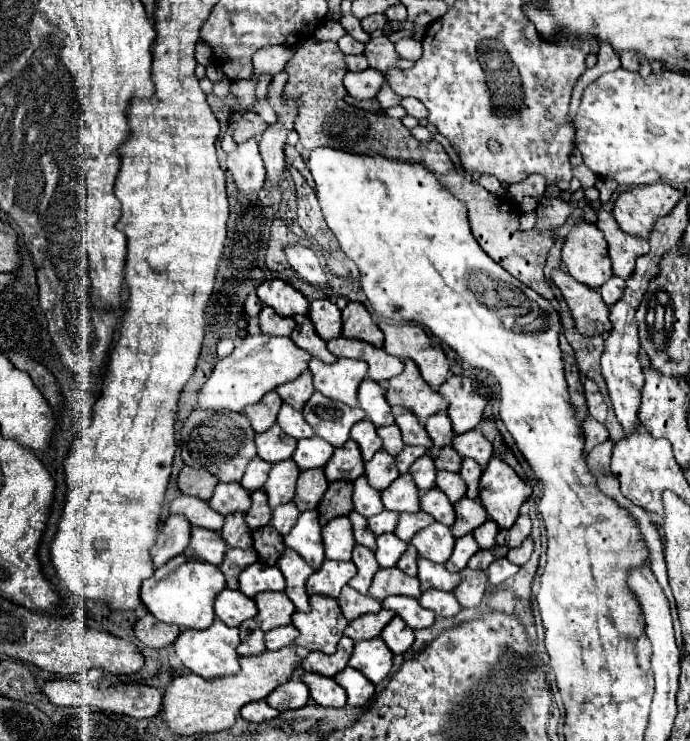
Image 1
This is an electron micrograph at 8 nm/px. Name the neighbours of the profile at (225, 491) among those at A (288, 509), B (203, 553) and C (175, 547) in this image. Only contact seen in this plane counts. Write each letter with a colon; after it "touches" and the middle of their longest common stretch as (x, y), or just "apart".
A: apart
B: apart
C: apart

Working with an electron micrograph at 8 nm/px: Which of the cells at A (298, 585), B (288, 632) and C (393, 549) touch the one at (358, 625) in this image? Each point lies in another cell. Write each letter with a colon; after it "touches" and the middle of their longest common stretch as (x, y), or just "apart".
A: apart
B: apart
C: apart

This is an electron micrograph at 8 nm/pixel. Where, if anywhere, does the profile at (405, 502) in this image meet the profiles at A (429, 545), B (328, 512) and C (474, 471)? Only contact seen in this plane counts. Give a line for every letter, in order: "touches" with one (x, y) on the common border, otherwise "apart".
A: apart
B: apart
C: apart

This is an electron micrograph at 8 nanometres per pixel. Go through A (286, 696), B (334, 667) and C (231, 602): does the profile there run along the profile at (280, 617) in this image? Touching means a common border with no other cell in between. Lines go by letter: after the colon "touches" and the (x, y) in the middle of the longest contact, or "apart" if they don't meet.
A: apart
B: apart
C: touches (256, 607)

